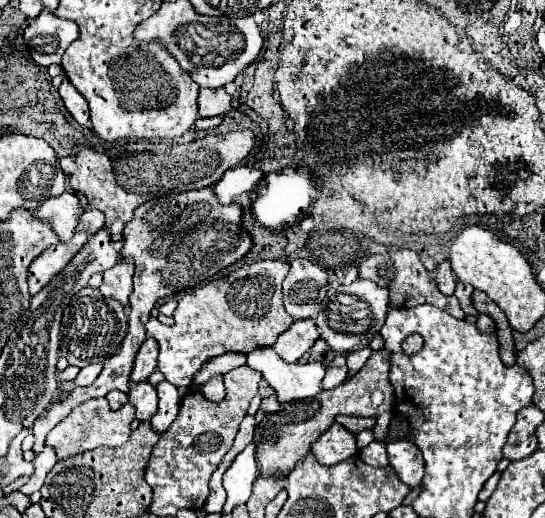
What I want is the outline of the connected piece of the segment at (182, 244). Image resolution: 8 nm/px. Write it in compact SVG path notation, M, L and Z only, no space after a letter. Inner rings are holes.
M208 188L154 198L140 204L134 210L134 218L124 226L124 232L122 232L124 246L120 250L120 258L122 260L130 258L134 260L134 266L136 266L134 292L129 297L128 329L120 352L110 356L104 362L102 374L96 378L94 384L86 388L76 388L72 390L72 394L60 396L40 415L38 420L35 420L32 433L36 436L36 442L33 445L33 451L36 454L42 452L44 448L46 432L52 426L56 426L80 402L106 396L110 390L128 392L128 376L130 376L130 382L148 380L148 376L156 370L158 344L154 338L146 338L146 328L140 322L140 316L149 315L160 298L172 296L180 290L190 290L210 280L222 268L244 258L244 254L252 246L252 240L244 232L240 218L242 218L242 208L238 204L228 204L228 206L220 204L214 192ZM134 352L138 352L136 360L134 360ZM132 362L134 362L134 368L132 368Z

